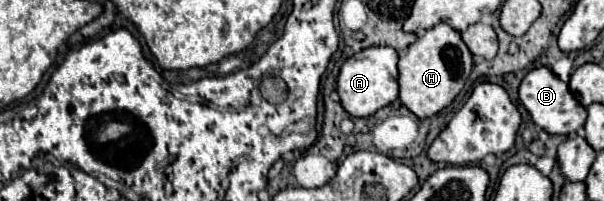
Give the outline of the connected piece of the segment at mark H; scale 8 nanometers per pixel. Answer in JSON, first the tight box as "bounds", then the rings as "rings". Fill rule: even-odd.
{"bounds":[399,23,473,119],"rings":[[[439,23],[425,33],[407,49],[399,59],[399,97],[405,107],[409,107],[419,119],[427,119],[441,109],[445,109],[457,93],[463,89],[469,73],[473,69],[473,55],[463,43],[461,33],[447,23]]]}

